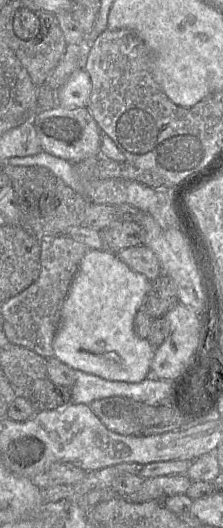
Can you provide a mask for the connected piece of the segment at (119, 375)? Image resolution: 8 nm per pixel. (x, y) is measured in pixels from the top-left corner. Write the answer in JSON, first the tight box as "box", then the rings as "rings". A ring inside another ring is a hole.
{"box":[53,249,155,383],"rings":[[[90,249],[83,257],[63,302],[58,330],[53,339],[54,357],[74,370],[96,375],[110,381],[138,383],[149,371],[155,348],[147,338],[138,337],[133,330],[133,321],[149,291],[151,281],[131,270],[109,250]]]}

